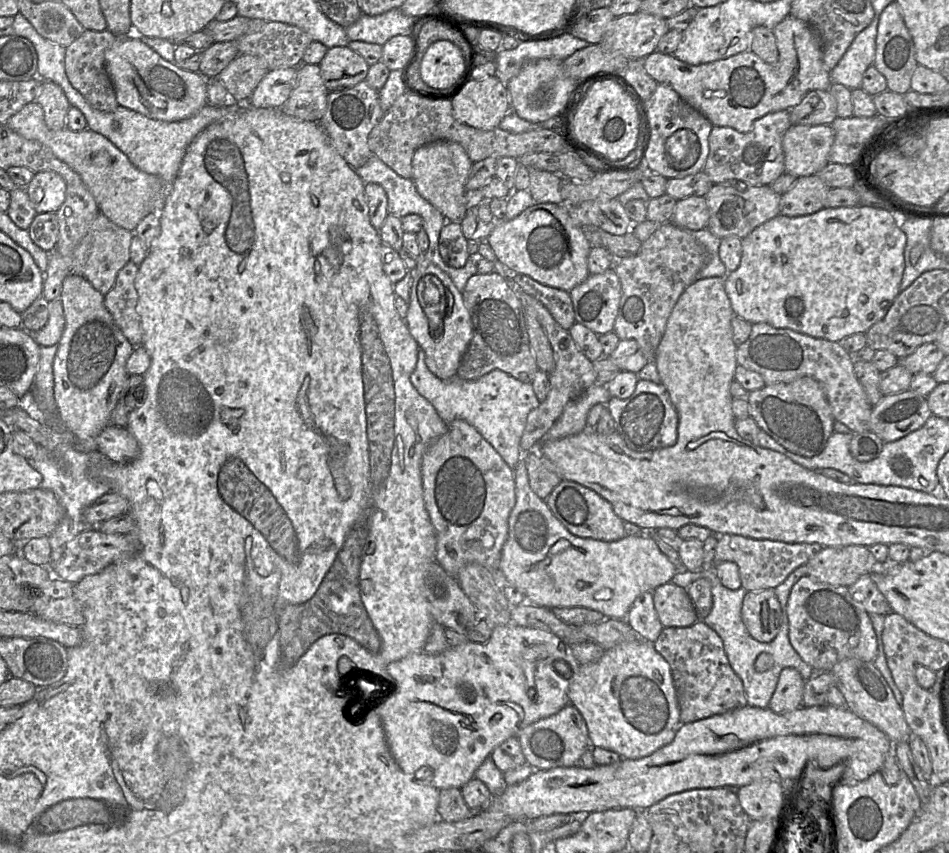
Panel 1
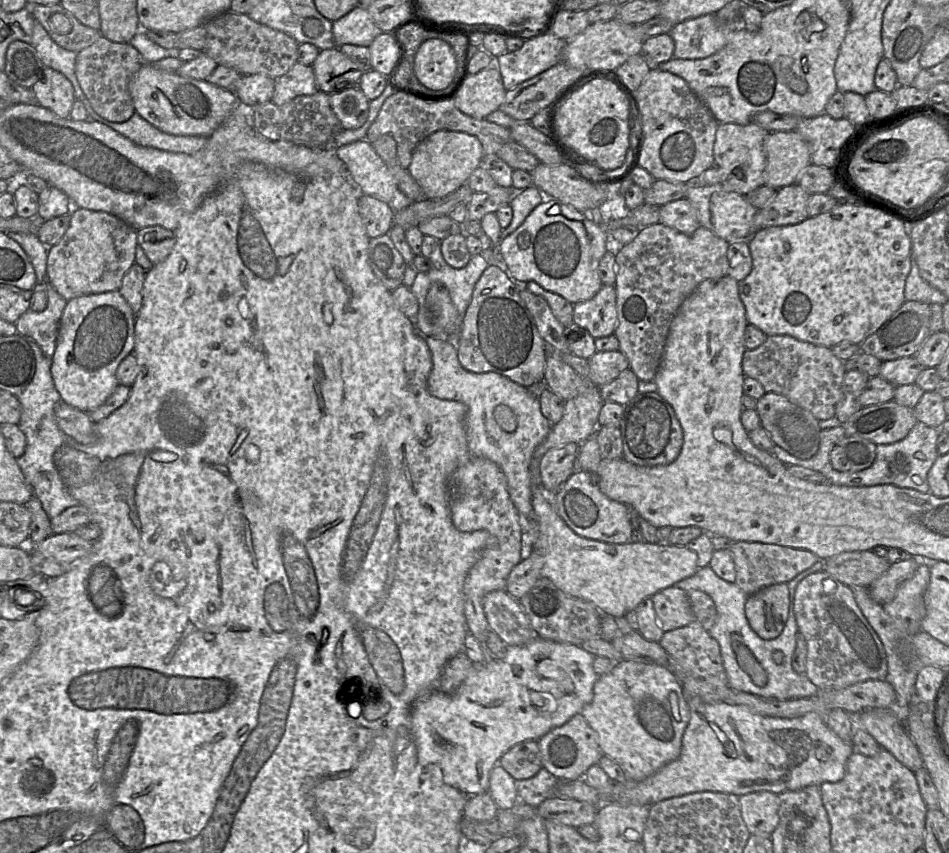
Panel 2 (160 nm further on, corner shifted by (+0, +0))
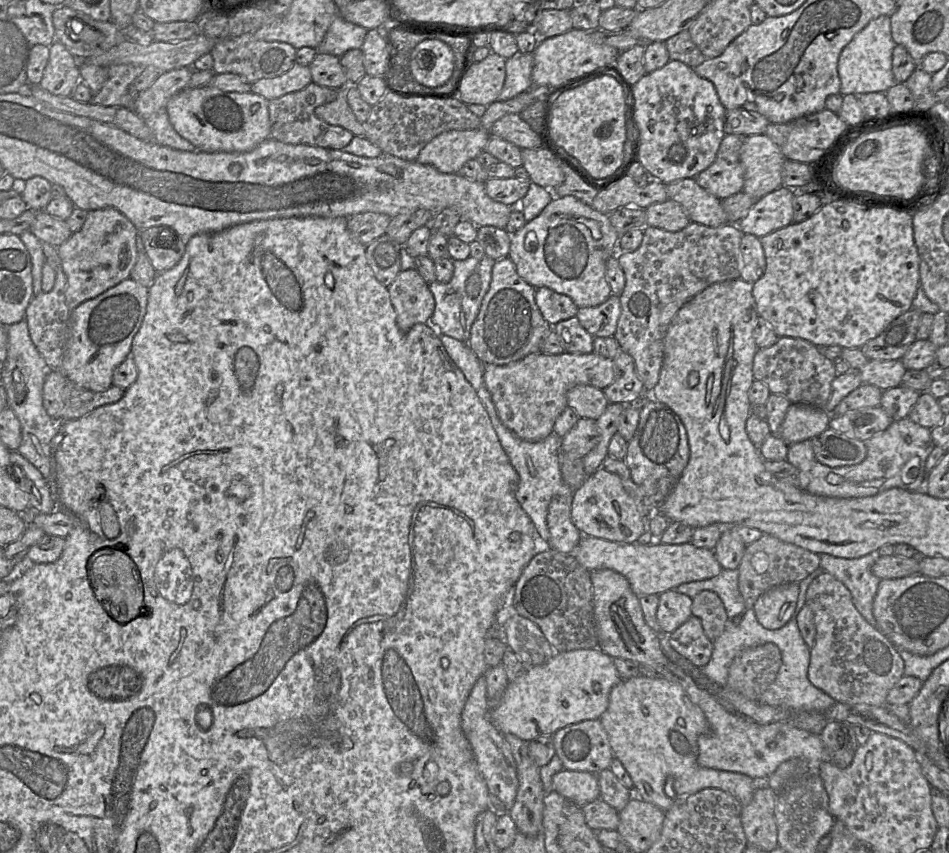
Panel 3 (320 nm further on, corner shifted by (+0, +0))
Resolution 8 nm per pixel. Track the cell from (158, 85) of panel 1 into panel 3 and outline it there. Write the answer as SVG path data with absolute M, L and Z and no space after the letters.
M204 86L185 88L170 98L165 106L169 121L175 131L203 152L248 152L270 137L268 100L257 94L223 92Z

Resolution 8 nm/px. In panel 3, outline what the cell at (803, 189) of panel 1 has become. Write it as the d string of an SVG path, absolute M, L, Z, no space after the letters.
M785 186L766 194L739 221L739 229L760 238L789 225L793 222L793 198L793 192Z

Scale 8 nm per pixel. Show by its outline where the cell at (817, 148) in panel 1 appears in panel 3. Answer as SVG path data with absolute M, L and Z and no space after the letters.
M767 135L744 137L740 160L744 171L742 191L755 200L782 185L782 167L786 157Z

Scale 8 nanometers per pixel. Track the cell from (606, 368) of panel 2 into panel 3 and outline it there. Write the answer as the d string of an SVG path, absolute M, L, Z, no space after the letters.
M541 352L530 354L525 358L508 365L484 365L484 383L491 394L501 422L520 439L530 442L542 441L554 432L557 417L568 406L567 393L576 385L591 385L600 390L612 384L615 378L612 359L591 352L589 354L562 353L559 355Z

